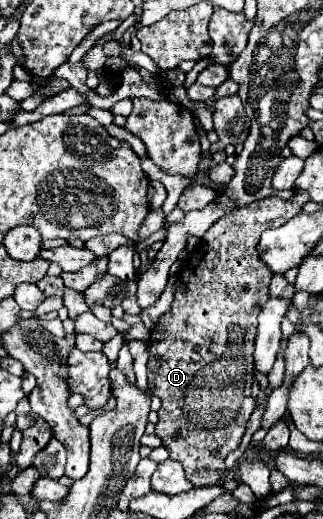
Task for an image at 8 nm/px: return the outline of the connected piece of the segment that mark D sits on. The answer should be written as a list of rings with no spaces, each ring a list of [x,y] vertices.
[[[297,190],[293,200],[263,198],[249,206],[237,208],[231,214],[217,220],[201,238],[201,244],[191,252],[189,262],[181,264],[179,288],[175,292],[173,306],[151,330],[149,348],[149,386],[155,396],[161,398],[159,422],[155,434],[169,450],[169,458],[181,462],[185,476],[195,488],[219,484],[225,472],[225,458],[233,452],[245,434],[247,420],[255,410],[251,396],[253,384],[253,342],[257,316],[261,306],[269,300],[269,282],[273,272],[259,260],[257,244],[259,236],[267,228],[275,228],[291,220],[307,202],[307,192]]]

